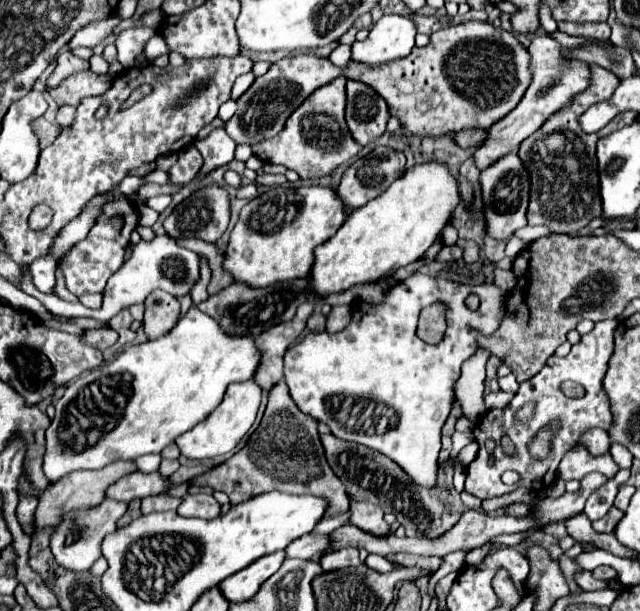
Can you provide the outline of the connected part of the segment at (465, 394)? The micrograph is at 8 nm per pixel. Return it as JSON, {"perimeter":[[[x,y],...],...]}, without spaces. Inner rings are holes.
{"perimeter":[[[478,350],[472,354],[464,364],[458,382],[454,384],[454,396],[462,406],[462,412],[466,418],[472,422],[478,422],[484,412],[484,380],[486,380],[486,360],[490,352],[488,350]]]}

